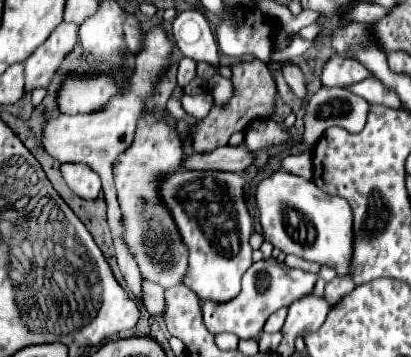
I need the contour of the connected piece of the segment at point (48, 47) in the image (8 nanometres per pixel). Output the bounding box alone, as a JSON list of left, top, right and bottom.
[25,22,79,92]

